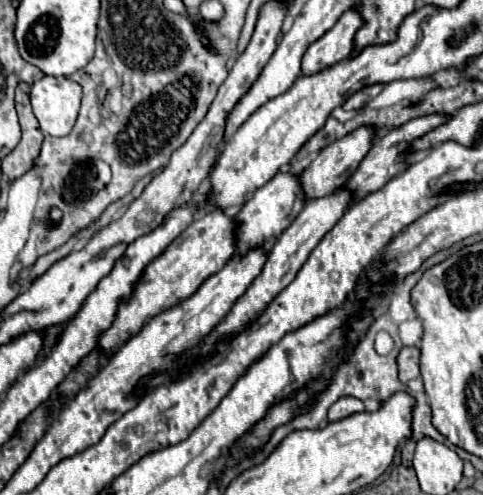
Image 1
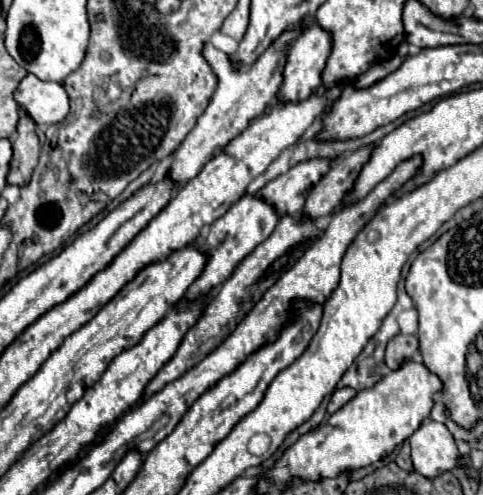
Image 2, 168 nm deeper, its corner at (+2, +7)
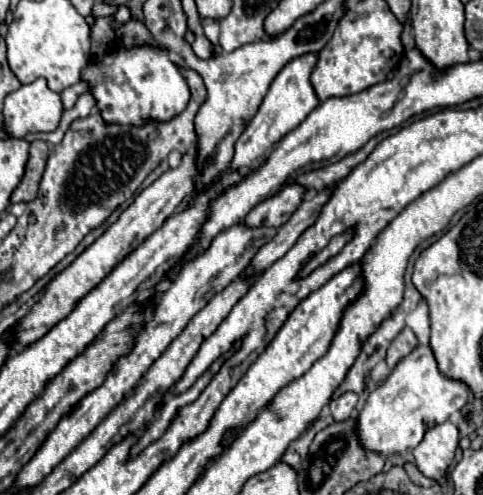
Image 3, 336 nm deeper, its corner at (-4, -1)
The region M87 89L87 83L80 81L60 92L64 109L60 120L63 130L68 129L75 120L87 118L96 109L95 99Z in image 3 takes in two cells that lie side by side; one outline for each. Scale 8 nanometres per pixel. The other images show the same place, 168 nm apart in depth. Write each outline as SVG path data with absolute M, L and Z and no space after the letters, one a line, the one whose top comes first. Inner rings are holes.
M80 81L77 82L77 84L74 84L74 86L63 90L63 92L60 92L64 111L69 111L70 108L73 108L75 102L77 102L79 97L81 97L81 94L87 91L87 89L87 83Z
M87 90L81 94L81 97L75 102L73 108L70 108L69 111L64 111L60 120L60 125L63 130L66 130L71 126L72 122L87 118L95 109L95 99Z

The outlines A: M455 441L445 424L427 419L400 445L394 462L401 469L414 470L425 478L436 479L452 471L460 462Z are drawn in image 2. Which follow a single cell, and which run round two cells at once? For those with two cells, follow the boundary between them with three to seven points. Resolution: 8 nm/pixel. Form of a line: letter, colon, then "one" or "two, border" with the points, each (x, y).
A: two, border (407, 440), (409, 455), (413, 469)

